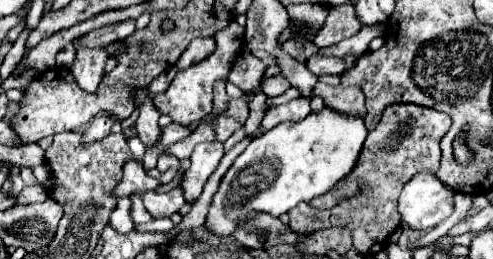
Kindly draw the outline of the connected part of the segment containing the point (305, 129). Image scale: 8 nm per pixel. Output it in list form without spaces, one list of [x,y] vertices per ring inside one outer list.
[[[328,106],[320,112],[310,112],[302,122],[278,124],[264,132],[248,144],[226,172],[212,198],[206,226],[216,236],[224,238],[230,236],[238,222],[246,220],[254,210],[280,216],[300,202],[326,194],[354,168],[356,154],[360,154],[366,134],[364,116],[344,114]]]

